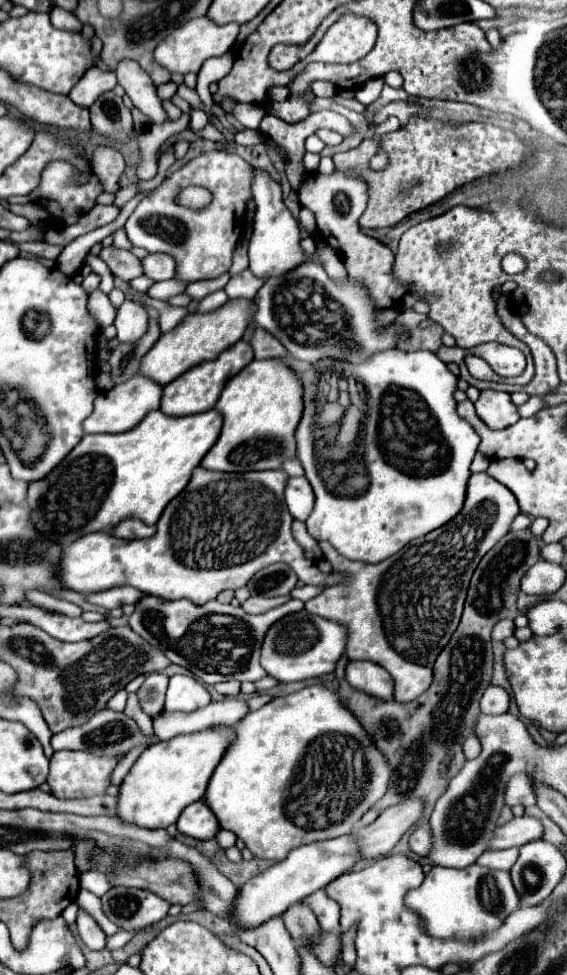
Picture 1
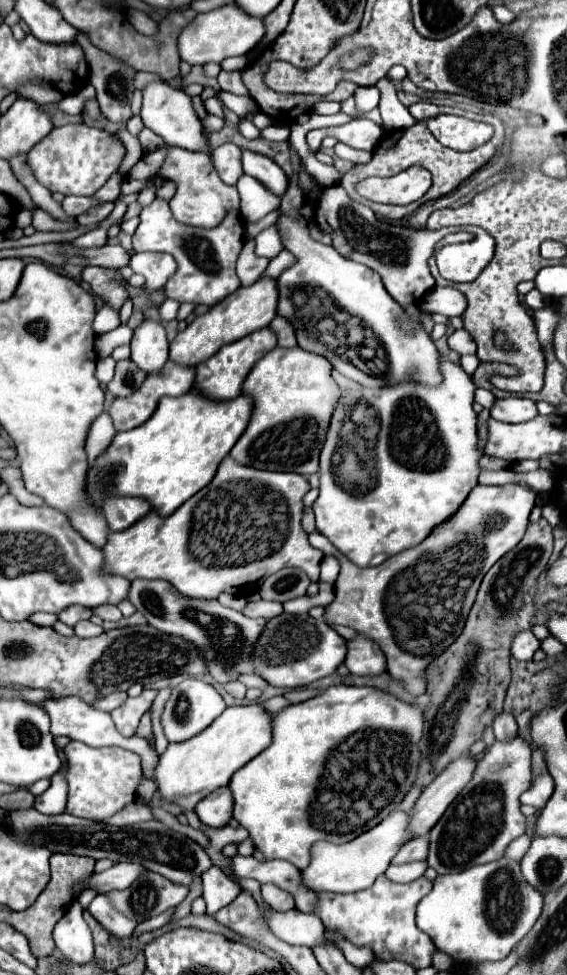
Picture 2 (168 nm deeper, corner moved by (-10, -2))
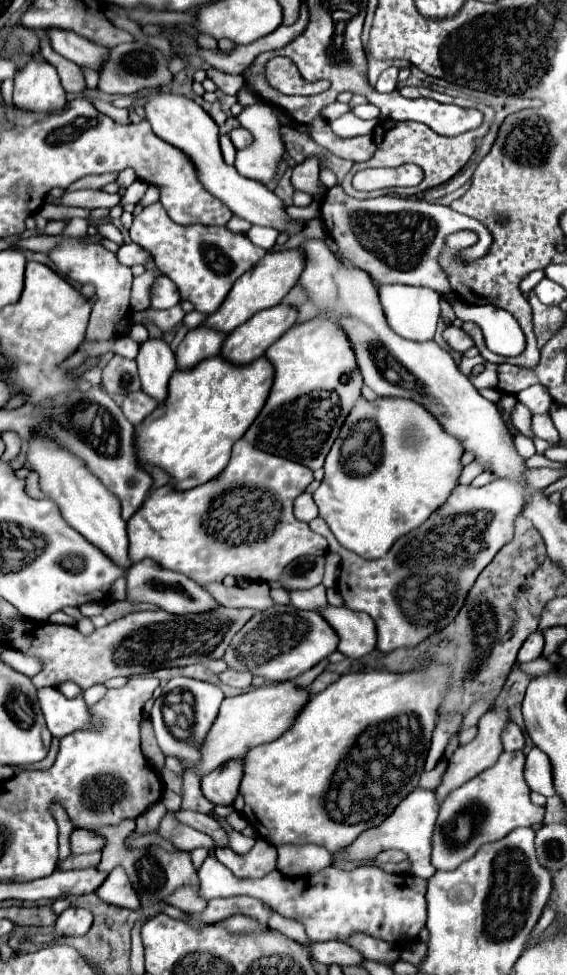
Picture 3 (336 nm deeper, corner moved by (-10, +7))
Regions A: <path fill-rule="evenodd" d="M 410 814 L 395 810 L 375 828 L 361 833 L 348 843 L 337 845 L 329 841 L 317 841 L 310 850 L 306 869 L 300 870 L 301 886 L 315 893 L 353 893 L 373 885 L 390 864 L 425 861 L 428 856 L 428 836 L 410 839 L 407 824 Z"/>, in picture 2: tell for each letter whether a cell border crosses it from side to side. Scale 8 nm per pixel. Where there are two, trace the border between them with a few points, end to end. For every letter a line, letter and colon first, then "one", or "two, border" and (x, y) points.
A: two, border (410, 839), (398, 849), (391, 859), (392, 863)

